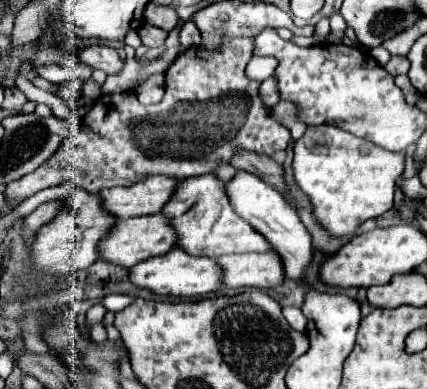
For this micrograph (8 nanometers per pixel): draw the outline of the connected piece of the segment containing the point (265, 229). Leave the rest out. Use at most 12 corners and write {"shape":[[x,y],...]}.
{"shape":[[256,174],[228,182],[234,210],[302,282],[312,236],[280,192]]}

